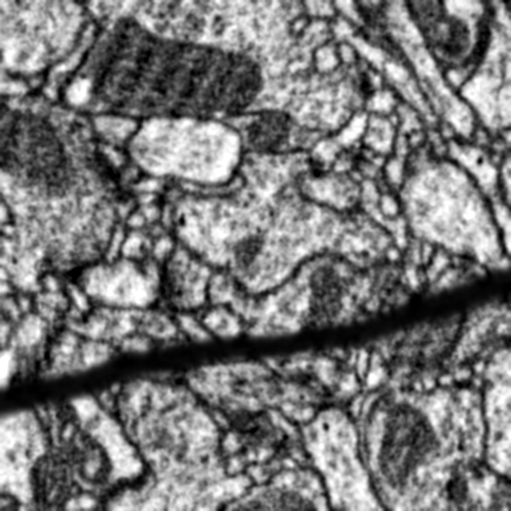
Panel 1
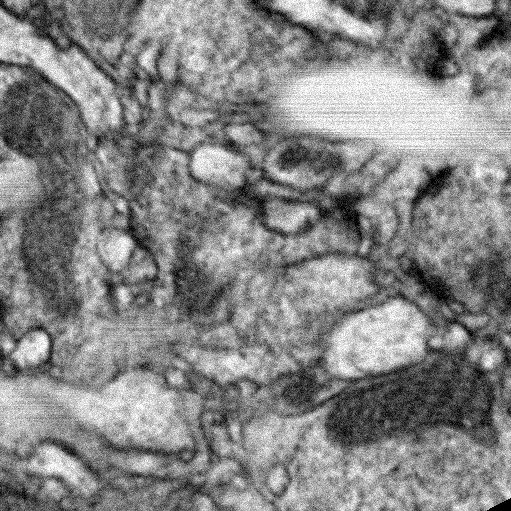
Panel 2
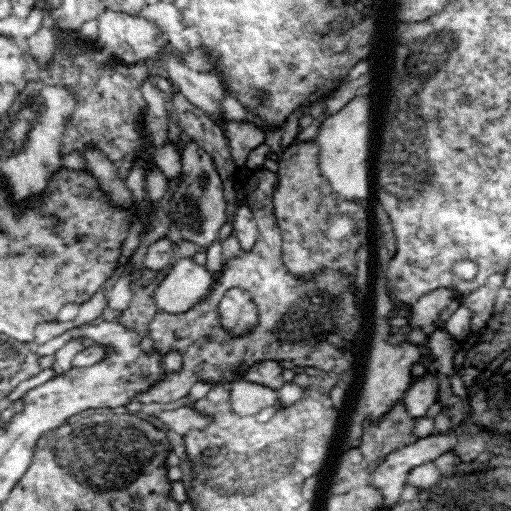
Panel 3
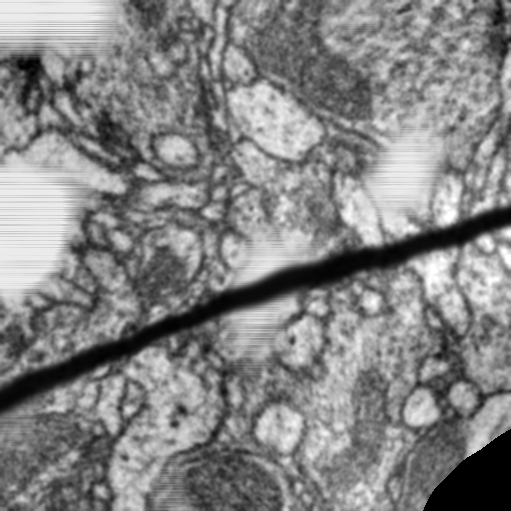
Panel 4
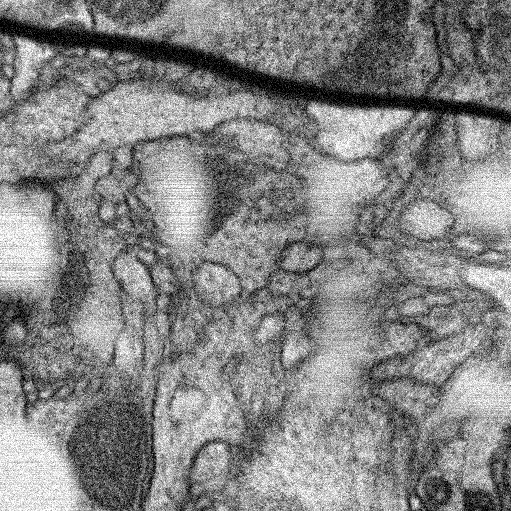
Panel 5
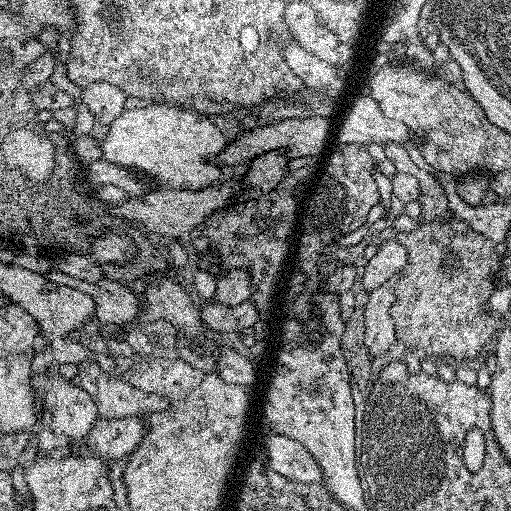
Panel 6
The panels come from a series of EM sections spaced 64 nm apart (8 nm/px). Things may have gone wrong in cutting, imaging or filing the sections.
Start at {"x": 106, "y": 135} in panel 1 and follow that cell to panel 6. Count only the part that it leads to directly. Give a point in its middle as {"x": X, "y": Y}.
{"x": 105, "y": 101}

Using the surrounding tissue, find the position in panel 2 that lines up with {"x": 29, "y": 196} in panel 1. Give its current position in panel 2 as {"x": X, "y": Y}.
{"x": 493, "y": 231}

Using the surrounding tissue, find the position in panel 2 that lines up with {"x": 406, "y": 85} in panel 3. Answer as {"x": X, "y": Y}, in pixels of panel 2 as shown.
{"x": 449, "y": 410}

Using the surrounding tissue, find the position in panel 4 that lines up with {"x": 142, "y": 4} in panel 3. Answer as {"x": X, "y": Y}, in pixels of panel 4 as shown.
{"x": 30, "y": 121}

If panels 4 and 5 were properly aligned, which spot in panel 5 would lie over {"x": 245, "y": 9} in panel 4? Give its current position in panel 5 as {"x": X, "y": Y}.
{"x": 430, "y": 58}

